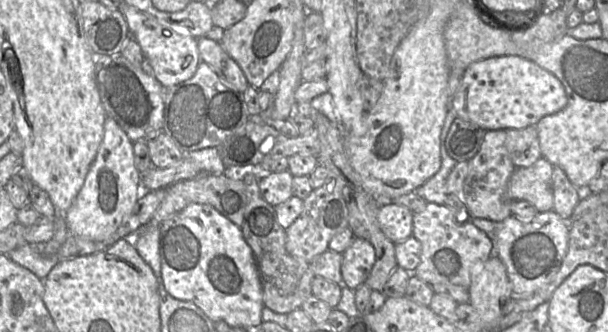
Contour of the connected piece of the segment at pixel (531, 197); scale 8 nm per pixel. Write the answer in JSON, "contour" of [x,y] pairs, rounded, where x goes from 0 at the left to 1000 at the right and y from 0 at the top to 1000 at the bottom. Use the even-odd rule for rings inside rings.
{"contour":[[[890,473],[877,497],[849,506],[839,533],[834,590],[840,605],[867,605],[885,642],[910,630],[910,497]]]}

